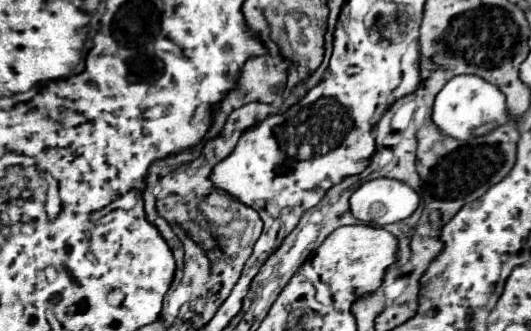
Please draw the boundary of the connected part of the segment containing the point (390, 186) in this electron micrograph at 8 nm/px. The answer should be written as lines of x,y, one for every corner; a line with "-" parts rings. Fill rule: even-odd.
392,178
364,182
350,198
350,210
354,218
376,226
386,226
408,218
418,208
418,204
418,192

